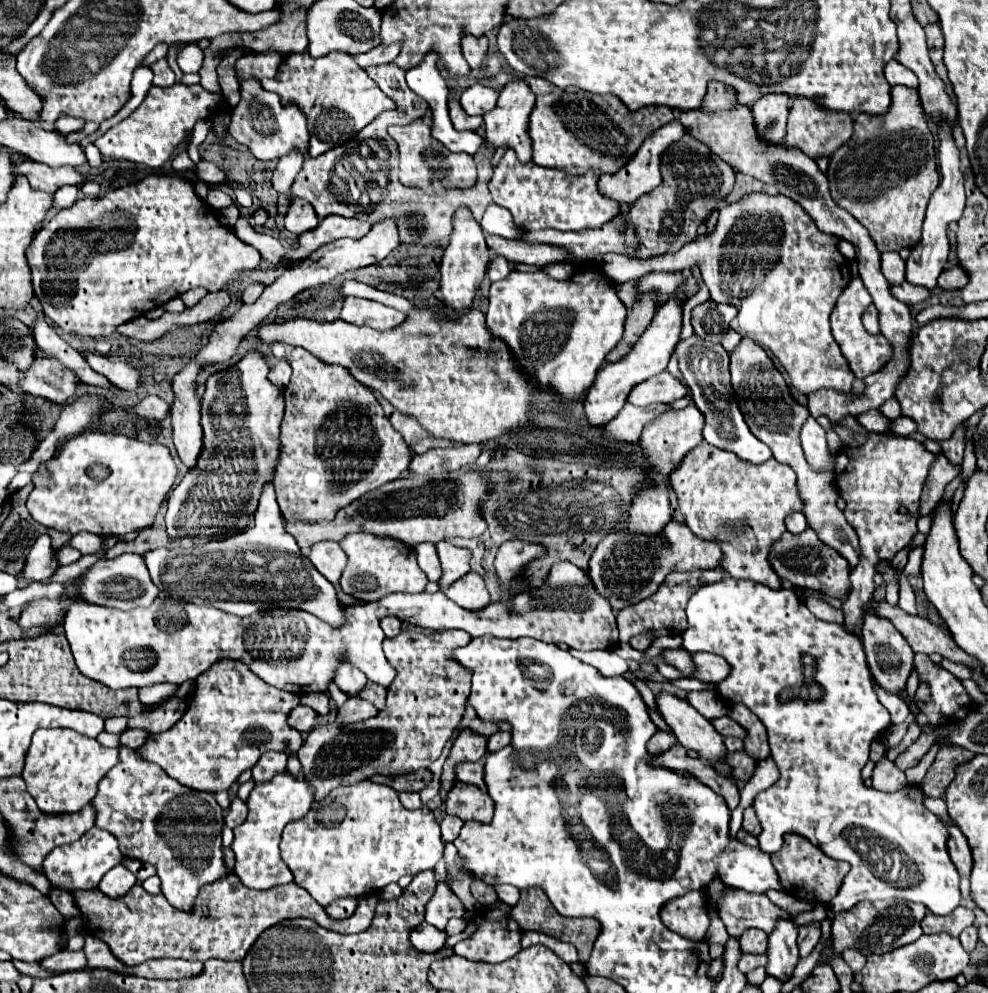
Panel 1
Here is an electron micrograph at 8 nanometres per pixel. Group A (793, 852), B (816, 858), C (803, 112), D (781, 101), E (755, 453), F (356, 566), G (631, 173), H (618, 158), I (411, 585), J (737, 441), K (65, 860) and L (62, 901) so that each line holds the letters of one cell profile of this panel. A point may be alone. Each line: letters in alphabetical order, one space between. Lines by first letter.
A B
C
D
E J
F I
G
H
K
L

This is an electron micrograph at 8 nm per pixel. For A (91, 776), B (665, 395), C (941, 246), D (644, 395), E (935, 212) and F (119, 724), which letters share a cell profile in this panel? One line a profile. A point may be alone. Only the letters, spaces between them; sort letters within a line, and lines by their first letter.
A
B D
C E
F

